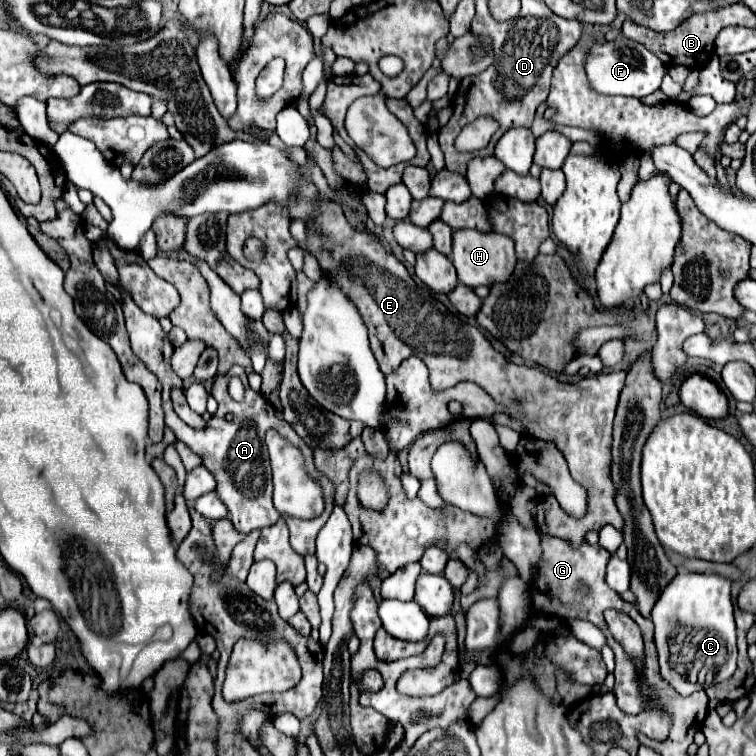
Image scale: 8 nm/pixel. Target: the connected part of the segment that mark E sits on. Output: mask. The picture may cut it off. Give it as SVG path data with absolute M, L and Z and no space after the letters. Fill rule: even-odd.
M321 200L315 216L307 220L305 250L317 258L321 270L325 270L353 300L369 330L373 350L379 352L379 346L383 350L387 370L397 368L397 364L409 356L419 356L429 368L429 382L435 392L447 390L459 382L475 382L505 406L517 400L519 410L513 410L511 416L521 420L527 426L527 432L535 438L557 442L557 448L567 458L571 476L587 490L587 512L585 516L575 518L569 516L553 496L539 500L537 528L543 534L567 540L577 548L585 542L585 534L591 530L599 532L605 524L619 530L623 528L623 518L615 506L615 486L609 478L609 446L613 416L627 368L567 384L557 382L553 376L537 368L507 362L475 326L461 322L429 292L415 292L415 282L407 268L391 274L389 258L395 256L391 252L387 254L383 244L367 230L353 228L345 218L343 208L335 202ZM325 242L331 242L333 246L325 248Z

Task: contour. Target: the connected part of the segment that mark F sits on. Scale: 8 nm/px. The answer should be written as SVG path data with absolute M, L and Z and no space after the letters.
M619 36L617 40L607 42L603 46L591 48L585 62L585 70L591 86L597 92L635 96L635 98L645 98L647 94L659 90L663 78L663 62L655 54L651 54L643 44L627 40L625 36Z

